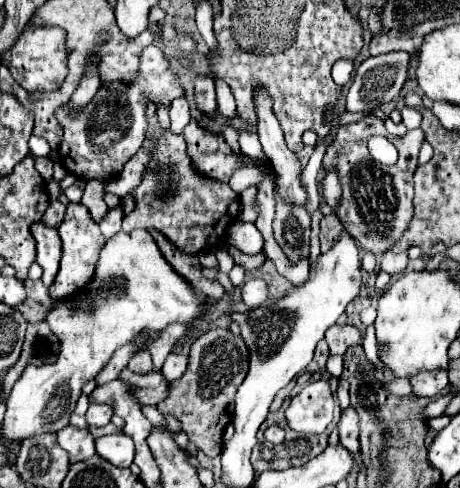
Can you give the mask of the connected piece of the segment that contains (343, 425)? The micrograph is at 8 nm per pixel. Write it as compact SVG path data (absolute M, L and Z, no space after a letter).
M352 407L344 409L342 415L340 415L340 421L338 421L338 435L340 435L340 443L356 453L358 447L360 447L360 441L358 441L358 415Z

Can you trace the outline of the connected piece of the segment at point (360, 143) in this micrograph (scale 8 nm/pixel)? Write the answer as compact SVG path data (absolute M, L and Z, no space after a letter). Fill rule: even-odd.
M370 115L368 121L342 127L324 155L322 169L328 171L328 167L336 167L336 173L340 175L342 199L336 215L340 217L348 235L352 235L352 239L358 241L364 251L376 257L392 249L412 221L412 175L418 167L418 153L424 141L422 129L408 131L404 137L394 137L386 131L382 119ZM372 135L384 135L394 143L400 155L394 165L382 165L370 157L366 143Z

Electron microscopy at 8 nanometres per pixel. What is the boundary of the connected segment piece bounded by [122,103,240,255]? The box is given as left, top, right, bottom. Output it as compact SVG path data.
M148 103L146 139L154 139L156 147L150 153L150 163L140 185L132 191L136 207L128 217L124 217L122 231L128 233L138 227L156 229L164 233L180 251L190 255L196 255L208 247L222 247L226 243L228 223L232 223L240 213L240 195L232 191L228 183L208 179L196 171L192 159L188 159L184 135L176 135L172 129L162 129L152 103Z

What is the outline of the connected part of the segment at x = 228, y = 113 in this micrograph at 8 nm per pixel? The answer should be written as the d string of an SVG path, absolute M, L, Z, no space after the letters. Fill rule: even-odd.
M215 79L216 99L219 112L231 121L236 117L236 103L230 87L221 79Z

